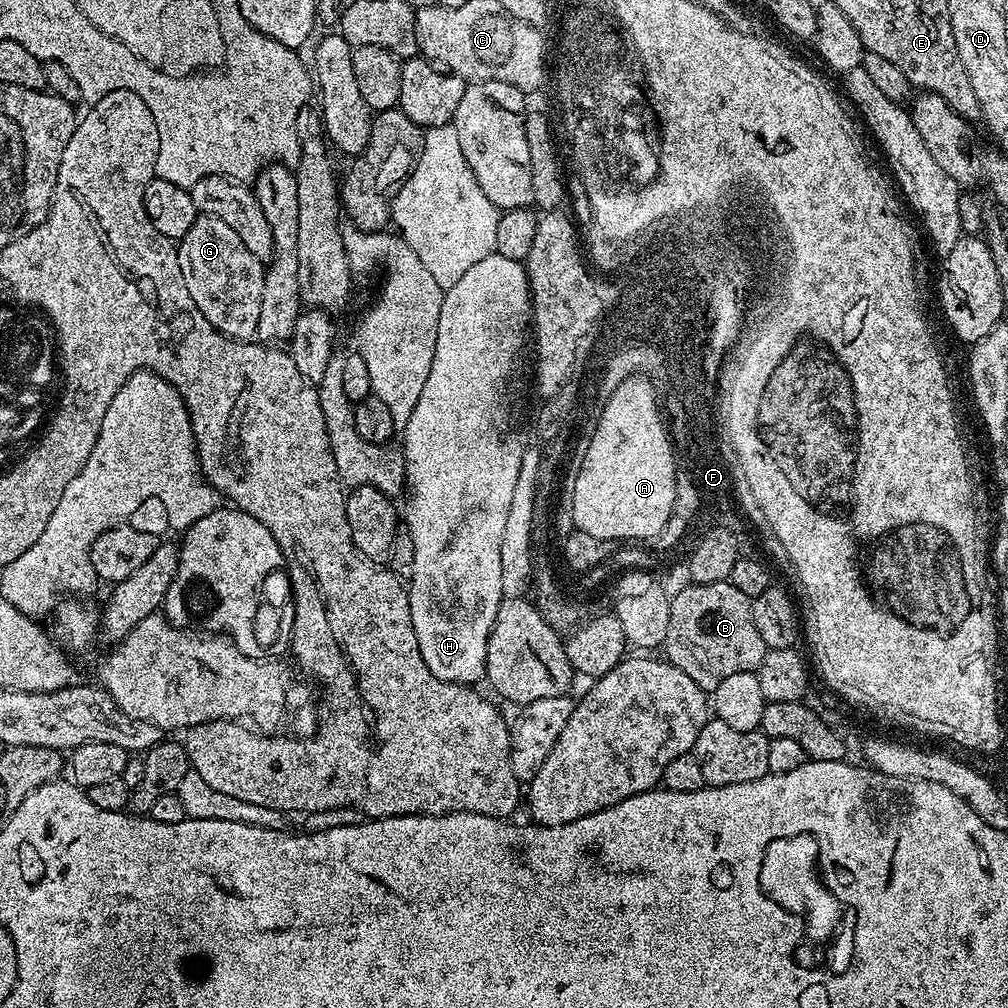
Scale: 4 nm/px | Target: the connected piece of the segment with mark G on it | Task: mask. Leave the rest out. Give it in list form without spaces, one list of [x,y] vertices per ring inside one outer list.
[[[203,214],[197,215],[194,226],[190,226],[188,233],[178,241],[176,253],[178,254],[178,262],[182,266],[182,278],[186,278],[186,290],[190,290],[190,298],[194,298],[194,306],[198,306],[198,310],[202,310],[206,322],[210,322],[210,326],[218,329],[223,336],[230,336],[233,340],[251,341],[256,336],[258,314],[262,310],[262,282],[264,281],[265,261],[259,260],[254,254],[250,254],[250,250],[246,250],[246,245],[242,242],[242,238],[238,238],[238,234],[234,234],[234,230],[230,230],[230,226],[226,226],[226,222],[222,222],[222,218]]]

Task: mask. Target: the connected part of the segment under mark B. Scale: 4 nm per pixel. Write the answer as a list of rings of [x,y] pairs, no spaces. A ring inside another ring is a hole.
[[[727,580],[709,584],[689,583],[687,587],[670,600],[670,626],[666,626],[666,638],[662,645],[663,655],[668,663],[678,666],[682,674],[694,678],[694,682],[698,682],[698,686],[705,690],[716,689],[724,678],[732,674],[755,673],[762,666],[762,658],[769,648],[762,642],[762,634],[758,634],[758,626],[754,626],[750,597],[742,594],[738,586]]]

